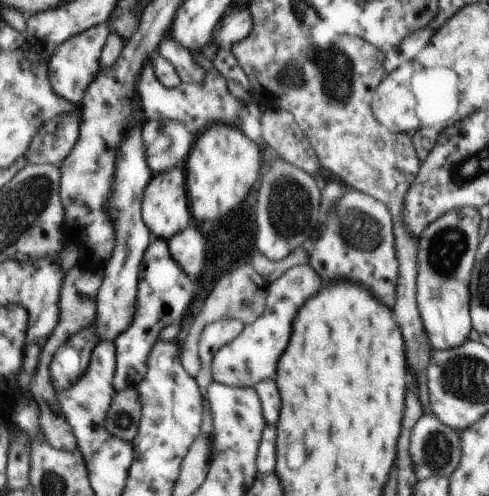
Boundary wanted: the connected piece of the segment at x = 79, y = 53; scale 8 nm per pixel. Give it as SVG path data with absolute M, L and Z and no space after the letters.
M100 23L86 32L70 37L53 50L47 61L47 73L52 90L60 98L80 104L86 89L101 70L101 52L109 34L108 23Z

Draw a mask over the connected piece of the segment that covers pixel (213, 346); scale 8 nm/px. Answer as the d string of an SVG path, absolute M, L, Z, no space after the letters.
M223 318L207 324L199 338L199 361L201 369L195 377L198 386L204 392L214 382L213 358L223 344L236 338L245 324L236 318Z

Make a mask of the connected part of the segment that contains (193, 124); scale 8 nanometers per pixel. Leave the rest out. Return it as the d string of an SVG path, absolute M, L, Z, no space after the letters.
M150 61L146 62L141 70L141 78L137 82L137 94L145 112L145 120L178 120L186 124L188 130L196 136L208 128L208 120L210 124L220 122L238 126L241 122L238 116L241 106L248 106L230 92L225 78L214 67L206 65L203 82L204 84L186 83L179 88L167 89L155 75L153 64Z

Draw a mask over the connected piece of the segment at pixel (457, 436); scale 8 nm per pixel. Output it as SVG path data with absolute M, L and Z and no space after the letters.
M424 413L412 430L412 446L410 446L412 462L417 480L435 476L450 477L458 468L461 451L461 432L452 430L445 425L434 413Z

